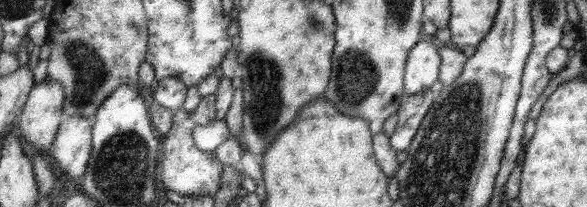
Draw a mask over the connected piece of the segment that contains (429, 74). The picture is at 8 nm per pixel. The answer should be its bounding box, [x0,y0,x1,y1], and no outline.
[404,39,440,94]

